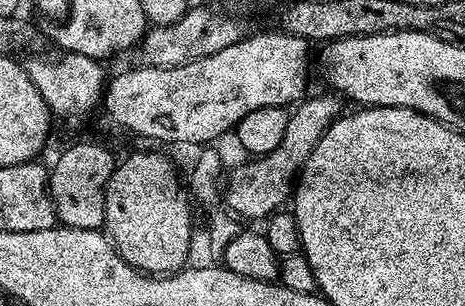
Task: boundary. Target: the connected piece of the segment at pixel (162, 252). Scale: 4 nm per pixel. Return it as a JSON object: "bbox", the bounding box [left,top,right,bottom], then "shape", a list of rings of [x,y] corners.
{"bbox":[104,153,192,275],"shape":[[[132,153],[125,161],[121,160],[117,164],[116,170],[110,175],[108,180],[108,190],[104,192],[104,229],[116,250],[120,252],[120,258],[126,263],[130,263],[135,269],[149,275],[167,275],[178,273],[189,264],[188,252],[192,249],[192,209],[190,197],[187,192],[180,190],[180,177],[176,174],[176,169],[172,166],[172,161],[164,153]]]}

